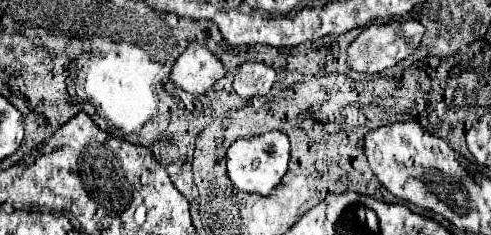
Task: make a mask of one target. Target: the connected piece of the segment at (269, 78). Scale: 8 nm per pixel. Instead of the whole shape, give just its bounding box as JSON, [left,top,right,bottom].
[233,62,275,98]

